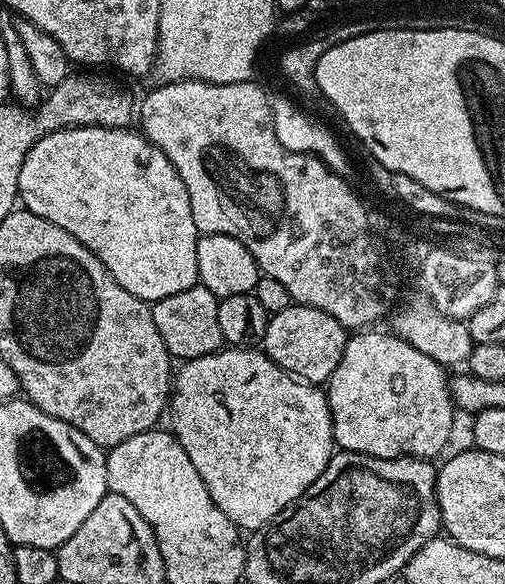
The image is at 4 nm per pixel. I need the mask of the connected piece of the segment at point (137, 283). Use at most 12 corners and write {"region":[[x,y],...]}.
{"region":[[142,131],[42,136],[18,199],[148,302],[199,283],[189,190]]}

